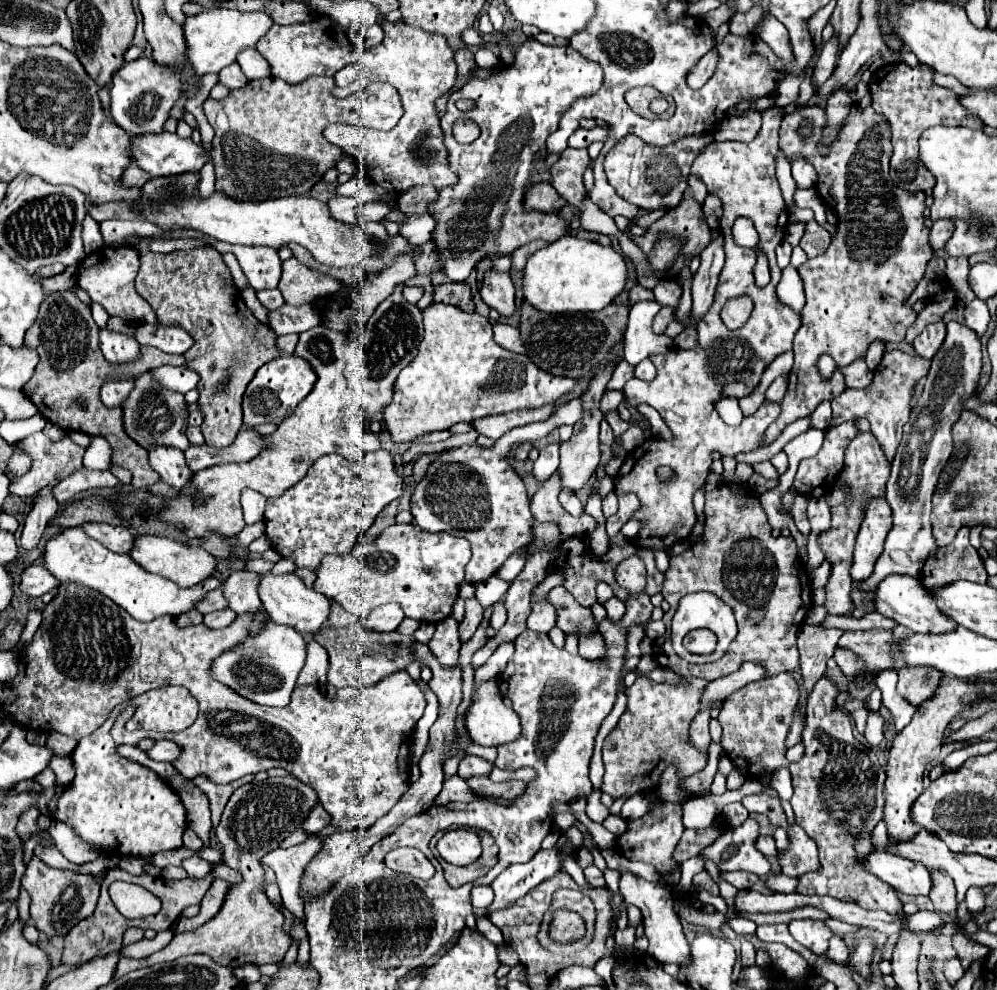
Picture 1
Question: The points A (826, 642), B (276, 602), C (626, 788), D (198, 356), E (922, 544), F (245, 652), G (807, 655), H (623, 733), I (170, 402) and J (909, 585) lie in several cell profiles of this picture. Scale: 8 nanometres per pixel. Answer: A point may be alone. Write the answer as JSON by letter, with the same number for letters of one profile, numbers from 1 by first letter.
{"A":1,"B":2,"C":3,"D":4,"E":5,"F":6,"G":1,"H":3,"I":7,"J":8}

